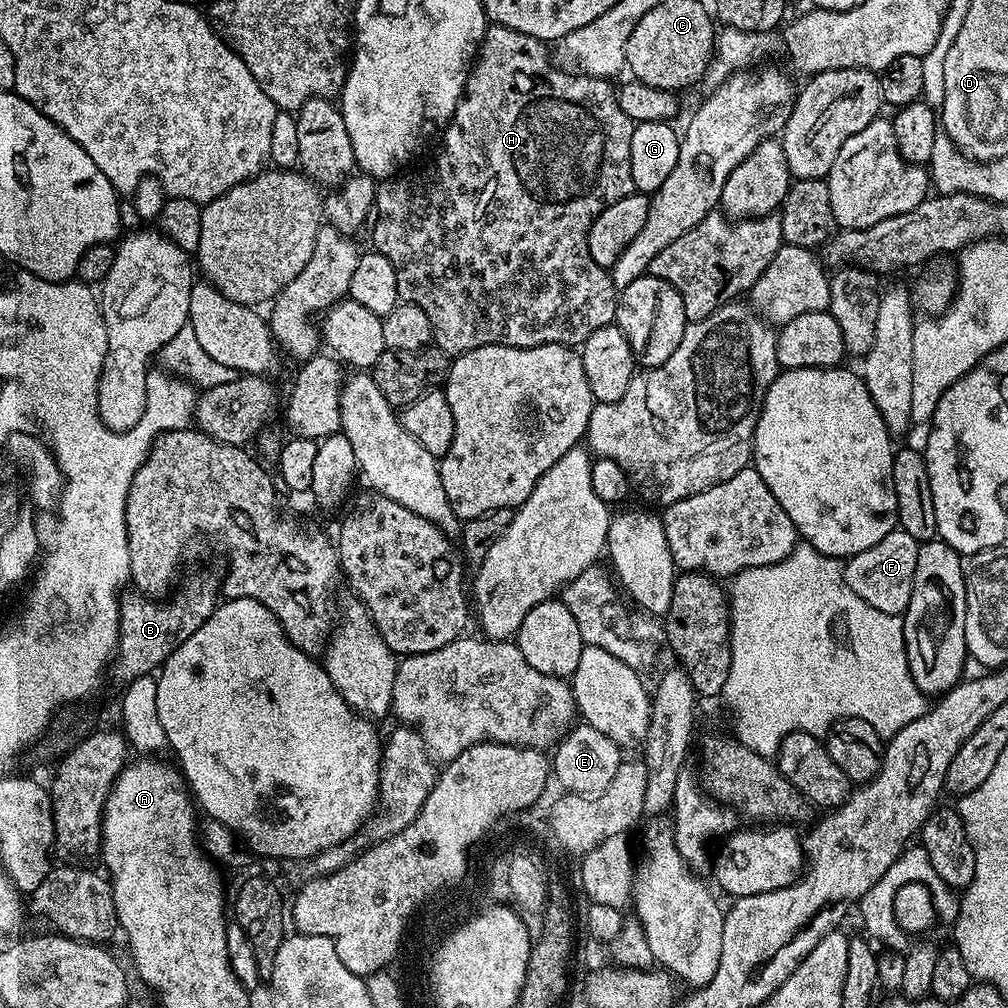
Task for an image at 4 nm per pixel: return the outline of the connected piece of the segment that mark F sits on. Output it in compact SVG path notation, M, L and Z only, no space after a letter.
M894 530L878 542L878 546L870 546L870 550L862 550L862 554L847 557L842 568L846 586L858 594L874 610L882 610L891 616L898 616L907 610L914 588L914 568L921 543L910 534Z

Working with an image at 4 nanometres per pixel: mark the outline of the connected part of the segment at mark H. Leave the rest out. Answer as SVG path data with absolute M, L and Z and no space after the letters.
M492 24L484 33L480 51L464 83L464 97L443 129L444 149L436 165L429 170L428 176L397 174L376 185L371 247L390 258L390 266L394 266L394 278L398 278L401 301L419 306L425 312L426 318L430 318L435 347L441 348L449 358L491 344L511 348L533 348L543 344L580 346L586 338L590 338L590 334L594 334L594 330L602 330L602 326L613 323L616 318L618 289L612 281L611 271L598 266L598 262L594 262L590 256L588 231L594 218L598 218L606 206L614 206L614 202L622 202L622 198L636 191L634 174L630 174L630 138L636 124L622 111L622 106L618 106L617 89L611 79L585 76L572 70L555 72L544 48L547 47L543 40L536 40L533 36L510 30L501 24Z

